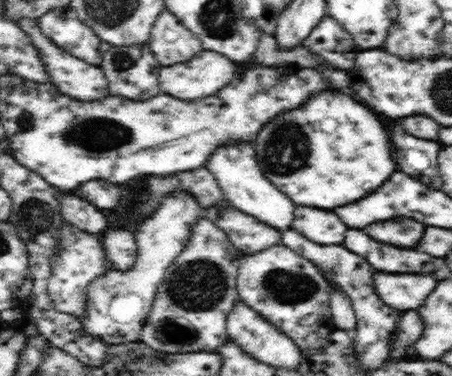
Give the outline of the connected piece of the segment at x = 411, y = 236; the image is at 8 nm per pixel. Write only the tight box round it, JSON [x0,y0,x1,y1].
[364,218,424,249]

